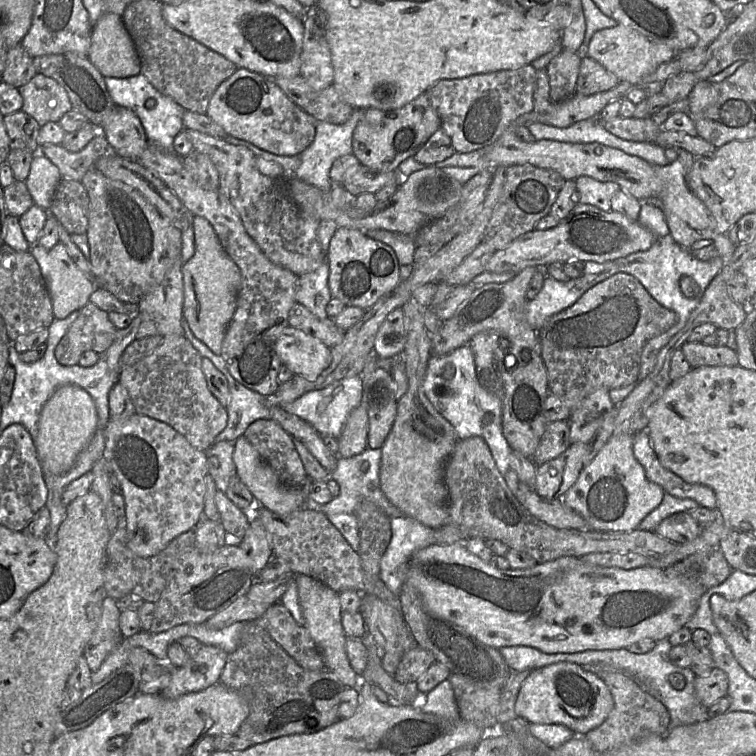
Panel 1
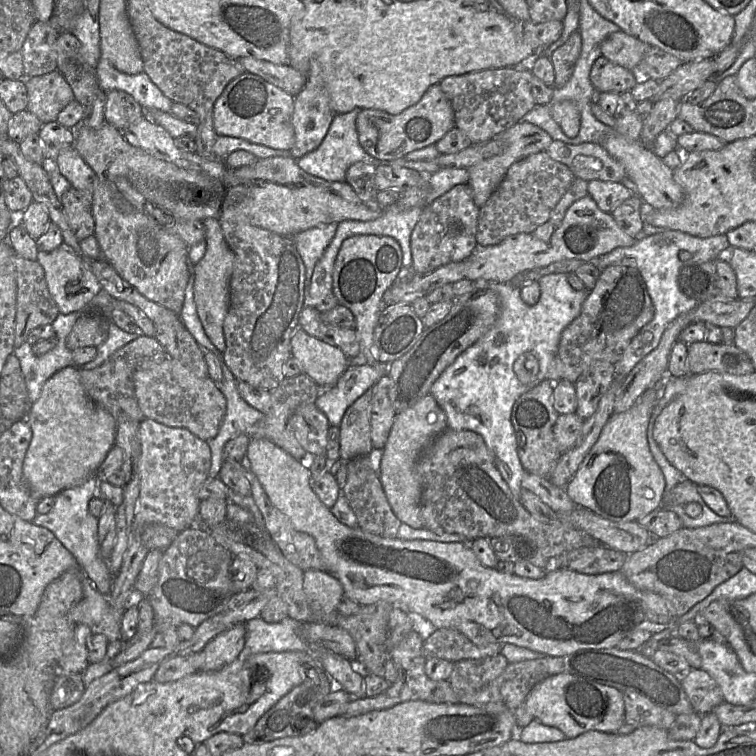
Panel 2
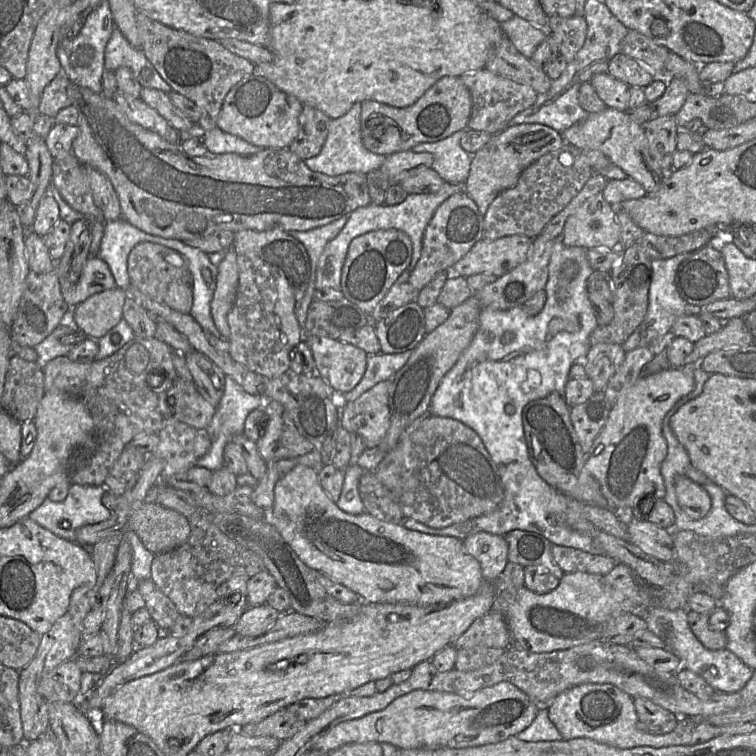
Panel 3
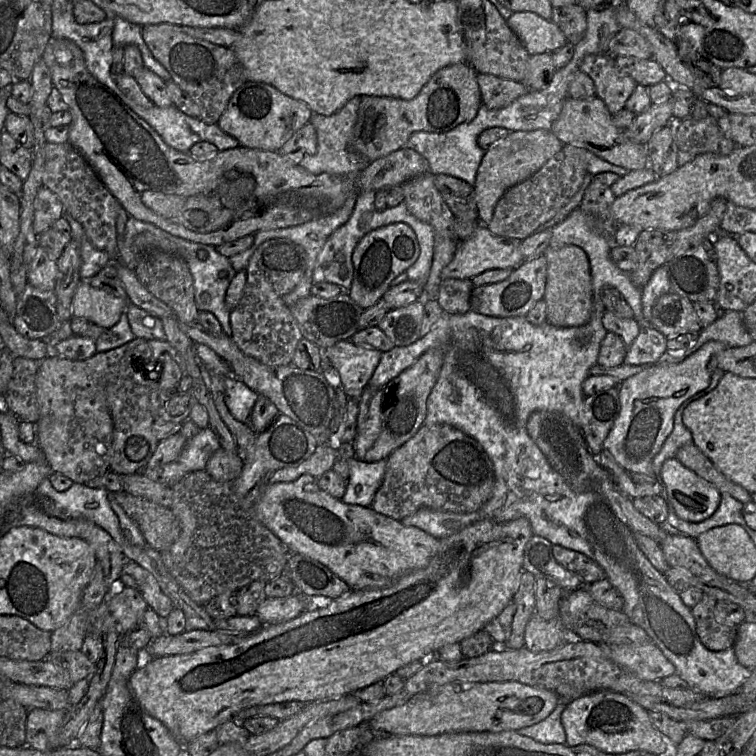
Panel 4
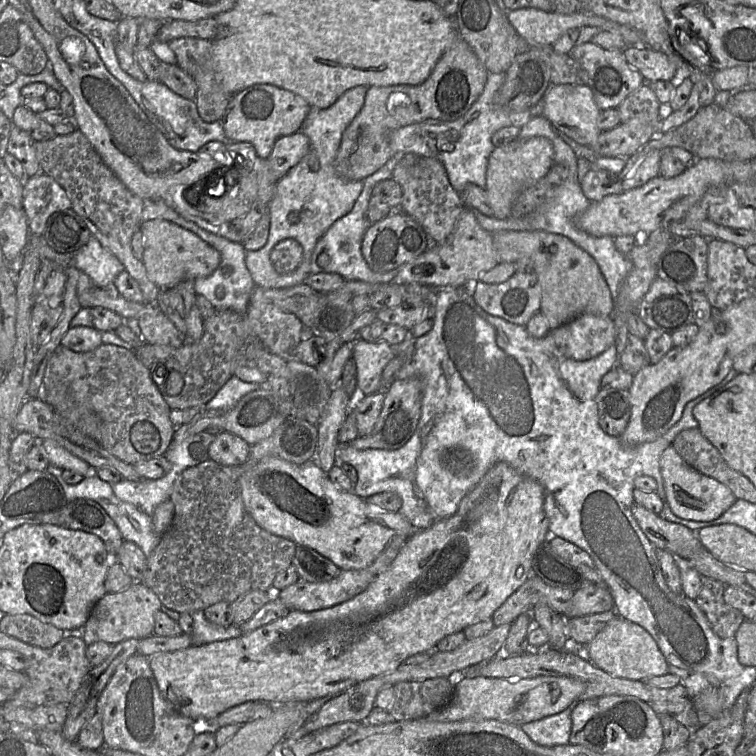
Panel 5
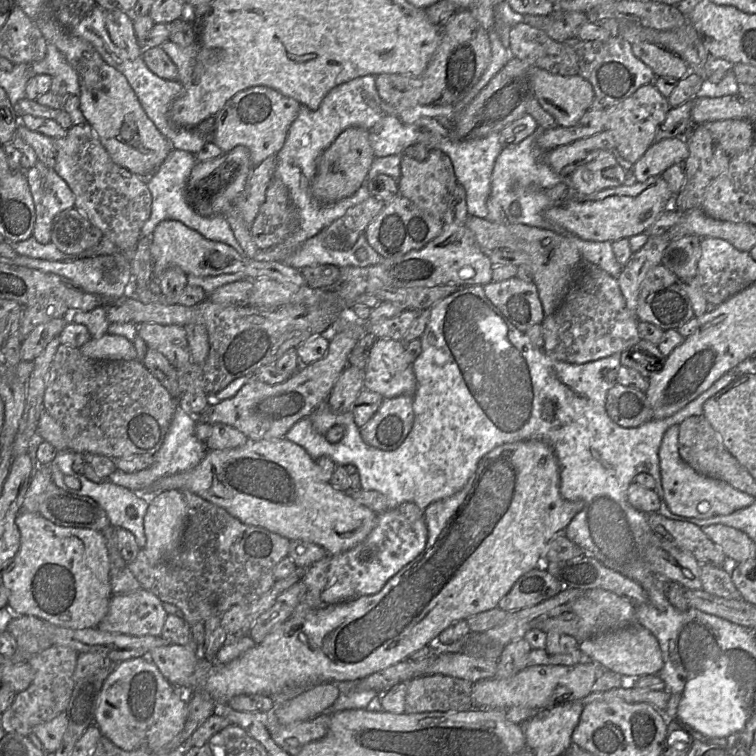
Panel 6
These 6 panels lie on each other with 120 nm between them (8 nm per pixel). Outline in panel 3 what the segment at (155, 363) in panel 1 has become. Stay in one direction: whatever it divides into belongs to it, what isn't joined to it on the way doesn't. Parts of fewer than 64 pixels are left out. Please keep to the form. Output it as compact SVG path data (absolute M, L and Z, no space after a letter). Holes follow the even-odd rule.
M177 376L166 394L175 420L206 430L215 416L216 407L199 393L193 381Z

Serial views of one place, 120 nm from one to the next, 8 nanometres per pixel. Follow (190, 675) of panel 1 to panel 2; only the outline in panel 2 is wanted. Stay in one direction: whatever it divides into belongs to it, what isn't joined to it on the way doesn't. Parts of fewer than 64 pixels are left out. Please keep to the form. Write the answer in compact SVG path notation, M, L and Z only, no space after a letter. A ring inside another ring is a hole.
M245 623L235 624L216 635L202 649L205 655L200 671L221 669L236 660L245 645Z

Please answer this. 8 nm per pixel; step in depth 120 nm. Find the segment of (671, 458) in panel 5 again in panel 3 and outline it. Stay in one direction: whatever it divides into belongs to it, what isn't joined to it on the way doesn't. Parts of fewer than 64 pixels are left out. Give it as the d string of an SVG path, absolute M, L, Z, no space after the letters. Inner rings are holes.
M687 475L677 478L675 491L681 509L692 519L698 520L706 516L711 508L708 492Z

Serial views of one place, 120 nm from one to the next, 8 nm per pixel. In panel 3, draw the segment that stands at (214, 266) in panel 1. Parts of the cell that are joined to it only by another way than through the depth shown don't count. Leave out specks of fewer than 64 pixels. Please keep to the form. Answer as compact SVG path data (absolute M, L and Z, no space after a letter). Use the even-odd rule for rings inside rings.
M233 245L226 250L226 255L217 269L211 300L211 316L220 333L220 338L229 340L228 314L234 306L239 284L238 264Z

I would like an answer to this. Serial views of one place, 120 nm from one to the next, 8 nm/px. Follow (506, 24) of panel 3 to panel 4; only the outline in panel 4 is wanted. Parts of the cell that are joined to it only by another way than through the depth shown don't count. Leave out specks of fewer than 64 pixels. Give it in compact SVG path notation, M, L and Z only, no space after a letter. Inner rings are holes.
M514 12L506 22L520 39L530 56L541 53L553 53L567 43L564 33L551 19L544 19L533 12Z

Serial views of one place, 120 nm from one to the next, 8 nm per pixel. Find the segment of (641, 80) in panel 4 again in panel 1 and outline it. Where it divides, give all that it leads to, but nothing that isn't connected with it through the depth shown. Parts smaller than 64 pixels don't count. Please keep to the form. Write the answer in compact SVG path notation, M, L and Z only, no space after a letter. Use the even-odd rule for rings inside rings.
M582 56L576 93L592 95L611 90L619 83L619 79L606 70L600 63L588 56Z

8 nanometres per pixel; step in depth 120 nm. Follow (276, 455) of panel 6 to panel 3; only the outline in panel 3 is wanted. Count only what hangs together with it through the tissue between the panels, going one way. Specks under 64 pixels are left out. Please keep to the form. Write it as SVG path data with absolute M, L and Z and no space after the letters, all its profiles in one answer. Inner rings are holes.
M296 465L276 483L273 505L270 510L266 512L269 522L277 529L285 542L307 566L323 573L334 582L346 586L355 592L363 602L408 603L414 605L448 604L476 594L484 582L479 561L466 551L462 540L452 536L430 535L409 530L402 526L402 524L381 521L367 512L363 512L359 515L348 514L342 511L323 490L318 481L317 470L305 465Z

